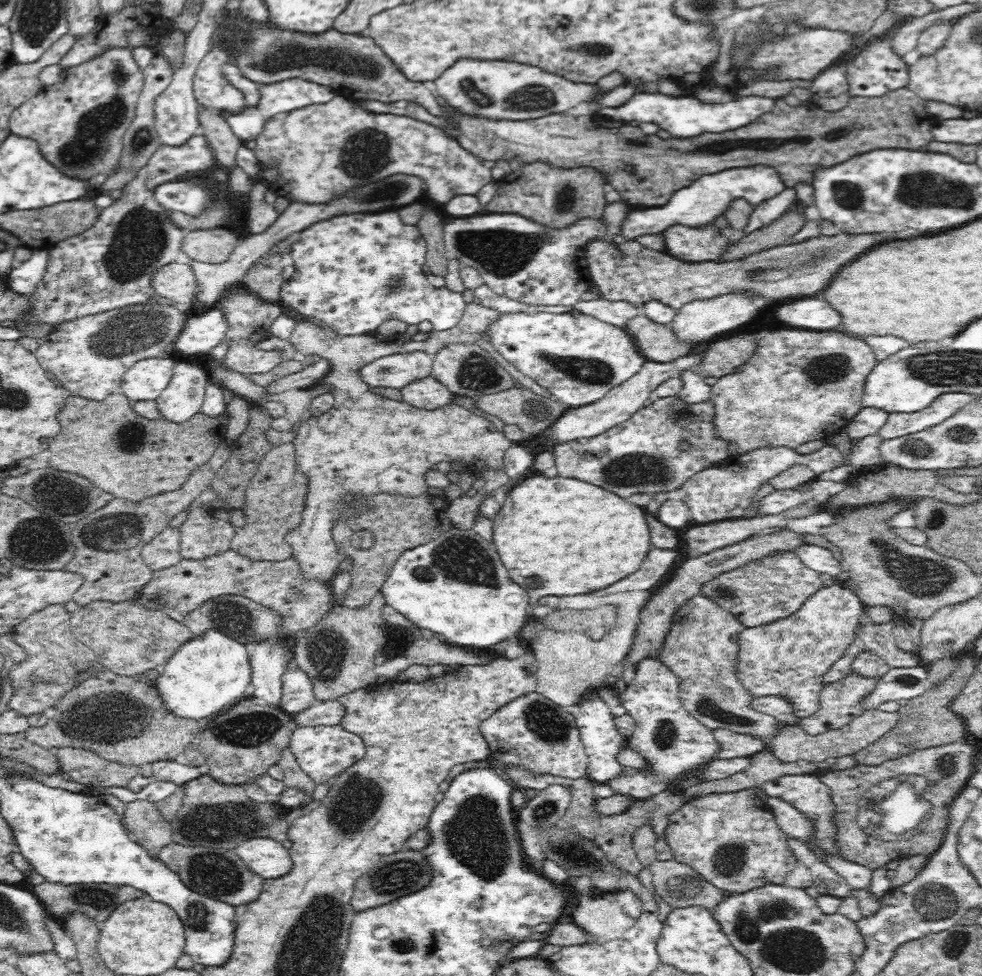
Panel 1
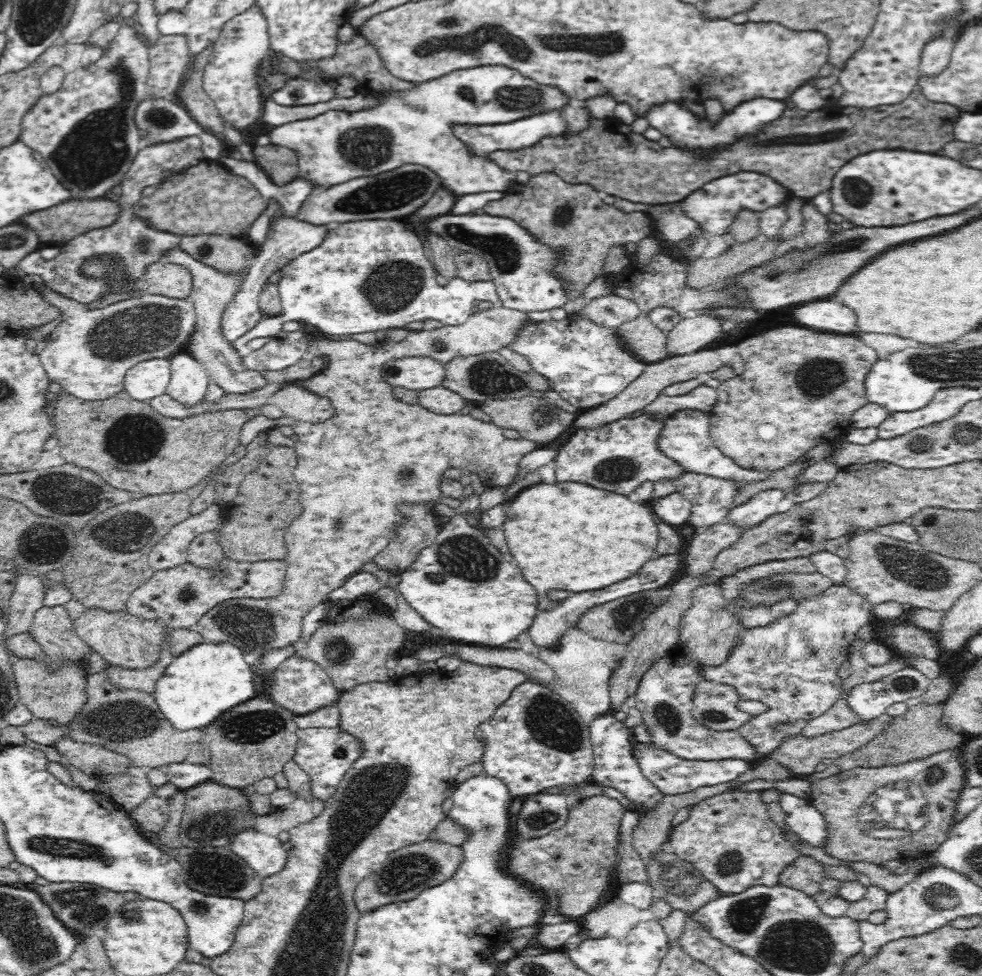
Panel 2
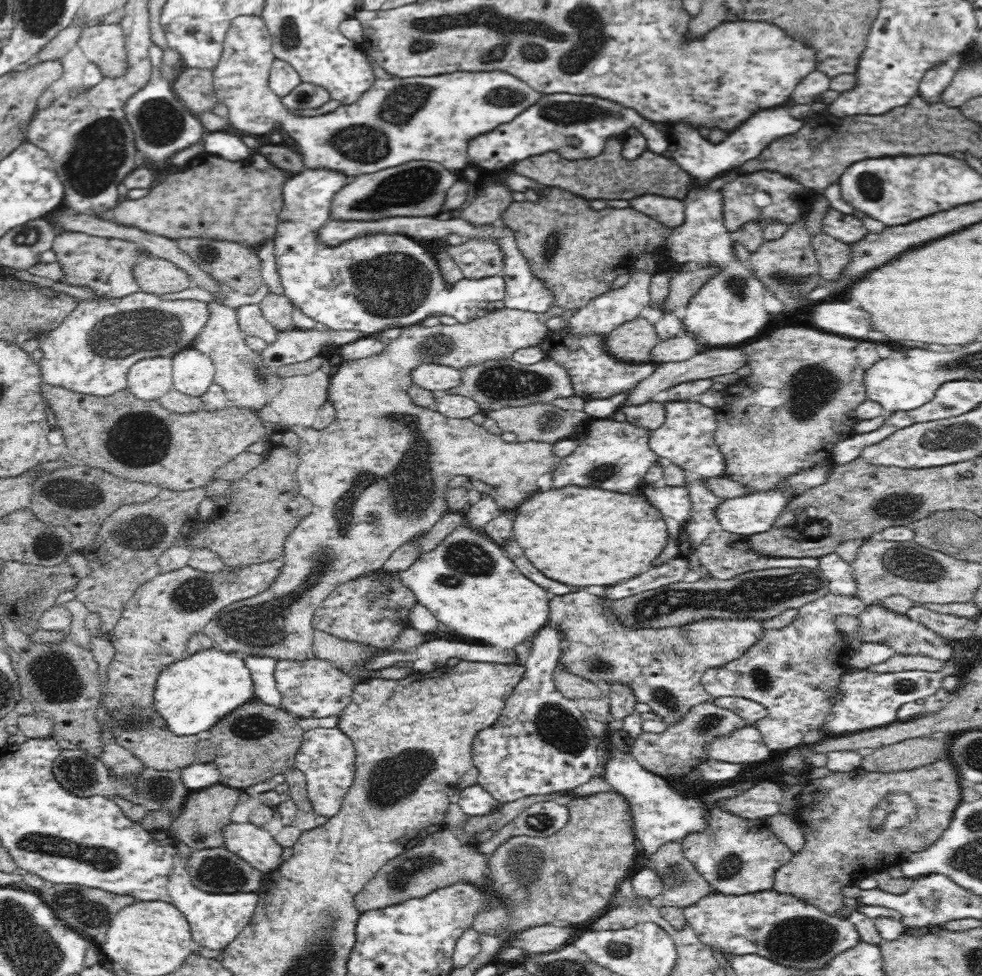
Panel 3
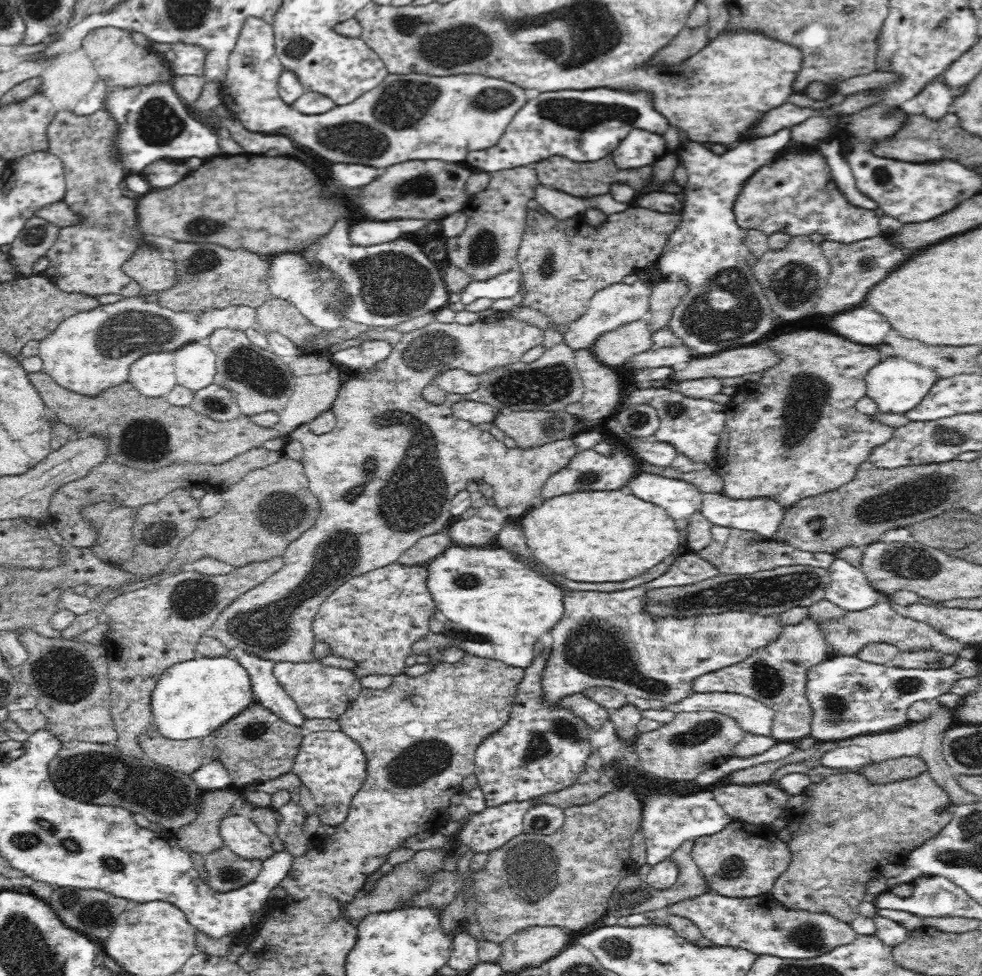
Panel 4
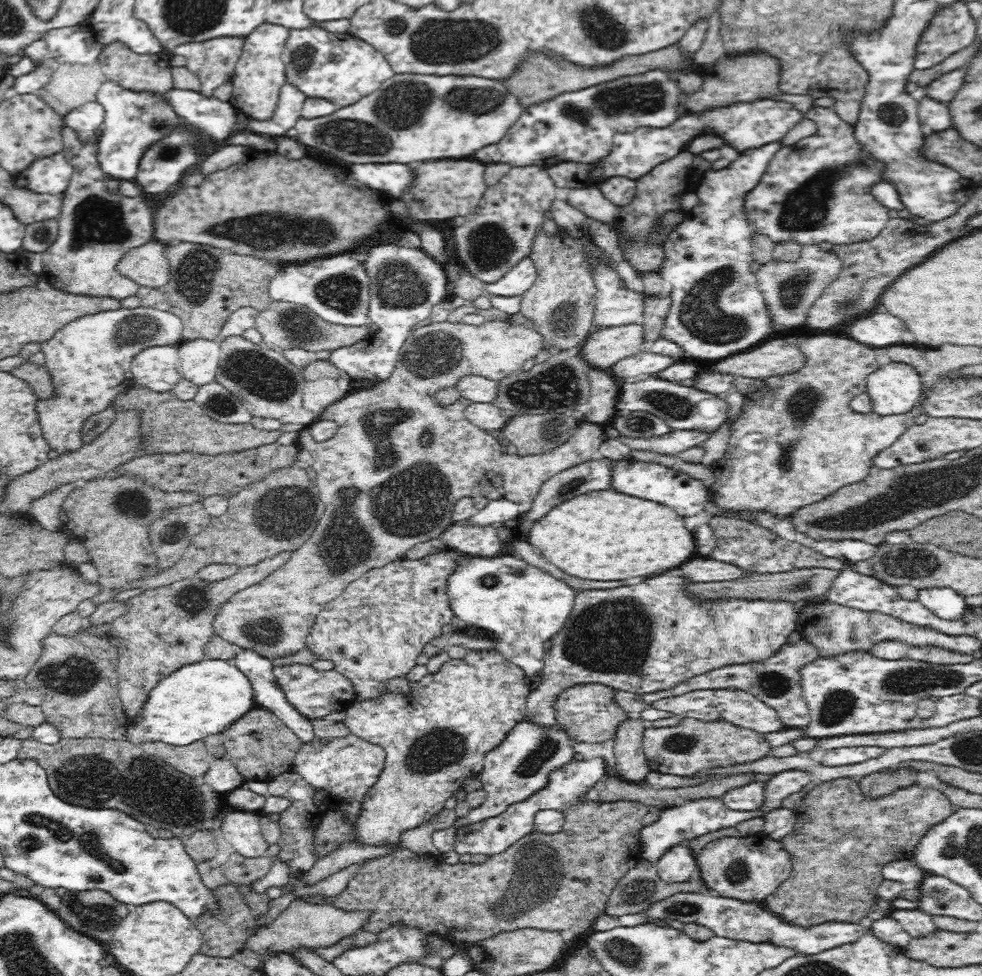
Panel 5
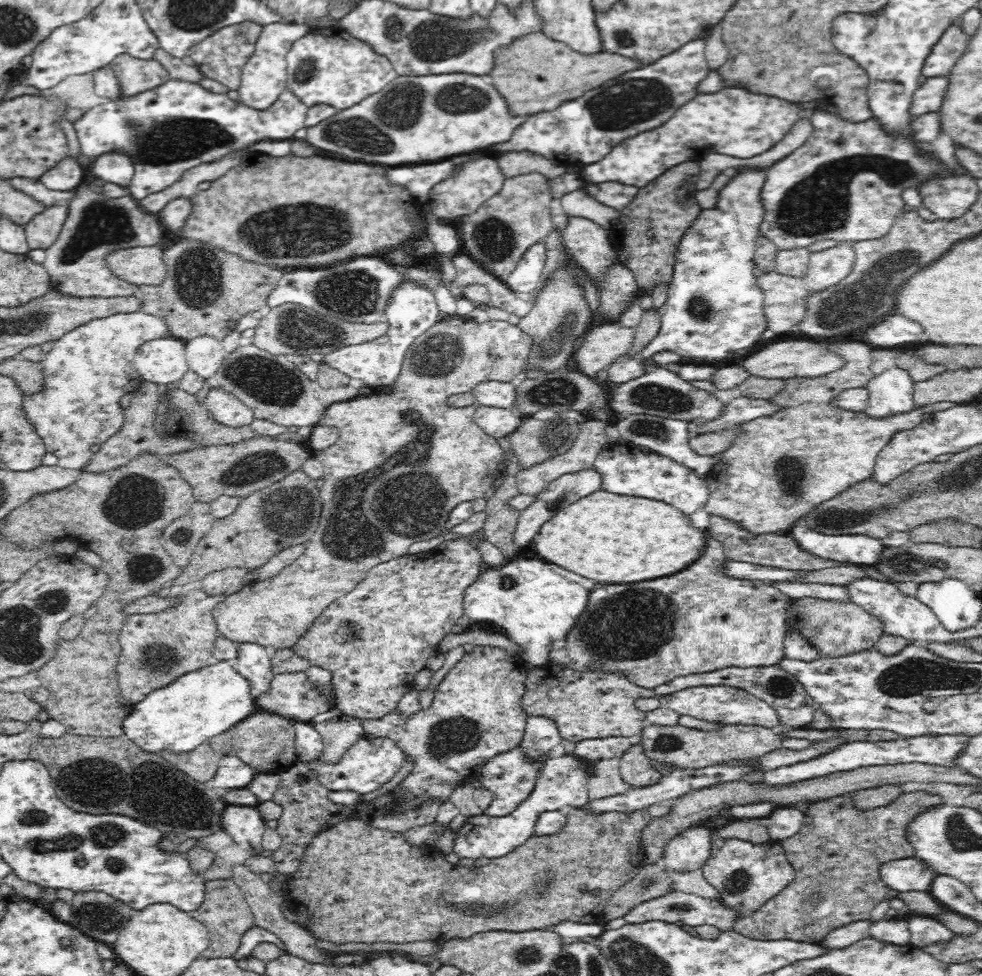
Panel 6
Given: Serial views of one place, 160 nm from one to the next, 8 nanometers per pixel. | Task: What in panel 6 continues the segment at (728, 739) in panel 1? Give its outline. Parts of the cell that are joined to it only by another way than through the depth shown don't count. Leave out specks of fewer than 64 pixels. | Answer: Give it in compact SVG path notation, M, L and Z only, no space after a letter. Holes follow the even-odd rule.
M778 665L742 668L737 666L729 666L725 669L713 670L700 674L688 674L686 676L673 678L672 681L664 685L658 686L654 690L656 697L661 695L673 694L686 688L696 686L732 686L749 692L756 698L760 698L766 702L771 708L774 708L778 714L780 727L784 728L806 728L810 722L814 720L817 708L815 702L807 697L807 692L802 683Z

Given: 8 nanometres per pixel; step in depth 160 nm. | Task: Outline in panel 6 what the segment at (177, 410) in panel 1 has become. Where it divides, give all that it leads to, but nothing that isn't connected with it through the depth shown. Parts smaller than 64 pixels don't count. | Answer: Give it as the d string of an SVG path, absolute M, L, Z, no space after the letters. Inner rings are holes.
M206 335L185 341L185 344L189 369L204 379L213 378L227 355L220 339Z

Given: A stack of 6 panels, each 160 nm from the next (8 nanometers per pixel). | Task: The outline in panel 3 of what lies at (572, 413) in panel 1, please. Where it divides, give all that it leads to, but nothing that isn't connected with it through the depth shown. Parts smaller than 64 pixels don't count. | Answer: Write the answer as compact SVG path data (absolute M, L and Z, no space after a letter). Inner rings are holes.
M734 346L716 347L709 352L696 354L694 357L682 362L667 362L656 364L654 372L648 377L643 379L642 382L636 384L636 390L632 390L632 394L628 396L630 406L640 406L650 402L650 398L658 392L664 392L668 388L672 388L682 382L692 382L698 379L713 379L715 376L722 376L736 372L738 368L745 366L747 362L746 354L742 354L740 350L732 350Z

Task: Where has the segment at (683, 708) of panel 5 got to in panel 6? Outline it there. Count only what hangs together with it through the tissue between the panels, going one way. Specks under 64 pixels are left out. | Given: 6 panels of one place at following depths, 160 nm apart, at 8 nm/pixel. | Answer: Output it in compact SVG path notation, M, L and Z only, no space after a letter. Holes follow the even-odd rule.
M696 686L686 688L673 694L659 697L663 708L675 710L680 716L691 716L700 720L721 725L757 725L770 729L780 727L778 714L766 702L756 698L749 692L732 686Z

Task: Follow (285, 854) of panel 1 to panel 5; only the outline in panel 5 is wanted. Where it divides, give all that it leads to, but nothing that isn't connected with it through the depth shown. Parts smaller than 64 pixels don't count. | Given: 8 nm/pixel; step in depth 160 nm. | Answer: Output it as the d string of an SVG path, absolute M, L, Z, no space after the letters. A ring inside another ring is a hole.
M230 810L222 820L220 832L239 855L258 858L266 854L269 844L262 837L260 814L257 812Z

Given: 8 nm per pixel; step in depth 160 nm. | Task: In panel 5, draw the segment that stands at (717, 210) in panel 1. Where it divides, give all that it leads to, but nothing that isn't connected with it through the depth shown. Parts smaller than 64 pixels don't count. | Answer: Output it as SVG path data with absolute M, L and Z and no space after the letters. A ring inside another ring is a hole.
M812 106L804 116L816 123L816 134L774 154L774 162L770 162L758 186L746 195L744 210L747 222L757 230L757 234L769 237L776 245L797 243L804 246L821 242L845 245L877 238L891 220L891 210L871 193L872 187L879 183L878 170L882 170L882 164L862 158L862 150L854 146L851 124L842 120L833 108Z

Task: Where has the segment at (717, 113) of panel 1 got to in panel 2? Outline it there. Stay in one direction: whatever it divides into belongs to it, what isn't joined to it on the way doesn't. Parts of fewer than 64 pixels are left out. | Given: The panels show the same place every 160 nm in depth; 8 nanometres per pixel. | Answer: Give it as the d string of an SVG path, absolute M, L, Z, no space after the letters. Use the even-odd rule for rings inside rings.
M750 100L746 104L740 104L736 110L732 110L730 114L726 114L718 126L710 126L707 119L698 120L692 112L684 110L682 106L668 102L668 104L659 104L654 110L650 110L644 114L650 122L651 128L661 132L666 136L674 147L681 148L700 148L702 152L710 152L714 146L730 146L730 142L734 142L734 138L738 138L738 134L754 134L754 130L762 130L766 124L782 118L784 114L784 104L778 100Z

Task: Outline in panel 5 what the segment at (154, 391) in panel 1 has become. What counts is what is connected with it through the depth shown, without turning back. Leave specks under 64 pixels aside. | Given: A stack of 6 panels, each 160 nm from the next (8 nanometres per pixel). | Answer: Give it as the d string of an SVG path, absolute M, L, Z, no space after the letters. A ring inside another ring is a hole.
M178 345L145 348L131 364L133 383L162 393L172 391L181 380Z

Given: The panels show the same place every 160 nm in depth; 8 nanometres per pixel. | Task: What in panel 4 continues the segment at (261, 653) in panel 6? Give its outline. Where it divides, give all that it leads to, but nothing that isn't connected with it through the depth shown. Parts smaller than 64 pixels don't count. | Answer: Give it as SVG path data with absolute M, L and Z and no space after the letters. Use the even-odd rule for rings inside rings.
M244 653L237 661L249 674L255 703L270 709L273 714L292 726L304 727L306 718L273 675L273 660Z

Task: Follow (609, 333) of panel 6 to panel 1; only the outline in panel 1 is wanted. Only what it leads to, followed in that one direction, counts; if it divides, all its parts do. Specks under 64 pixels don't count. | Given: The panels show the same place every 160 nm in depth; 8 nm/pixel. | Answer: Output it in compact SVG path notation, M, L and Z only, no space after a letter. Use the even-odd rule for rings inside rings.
M642 313L626 323L626 330L648 361L670 362L690 355L691 345L681 342L671 326L655 323Z

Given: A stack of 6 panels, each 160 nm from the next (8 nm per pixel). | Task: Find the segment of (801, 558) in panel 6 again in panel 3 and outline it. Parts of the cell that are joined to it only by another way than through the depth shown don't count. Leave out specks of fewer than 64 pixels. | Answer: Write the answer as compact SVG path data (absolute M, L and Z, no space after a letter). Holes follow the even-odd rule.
M722 528L711 532L703 543L694 547L692 552L700 560L700 564L708 569L710 576L719 578L720 580L728 580L728 578L734 578L738 574L754 570L800 567L819 568L820 564L819 557L776 558L759 556L758 553L751 552L751 549L748 548L748 537L746 535L728 532Z

